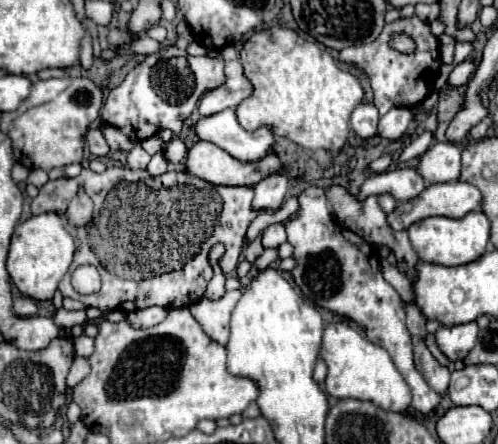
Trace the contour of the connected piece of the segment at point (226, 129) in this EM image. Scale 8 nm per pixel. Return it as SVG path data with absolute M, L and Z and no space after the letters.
M231 108L217 112L215 116L199 118L193 130L201 140L217 144L219 148L223 148L241 162L259 160L265 156L267 150L275 146L271 128L259 128L253 132L243 130L241 124L237 122L235 110Z

